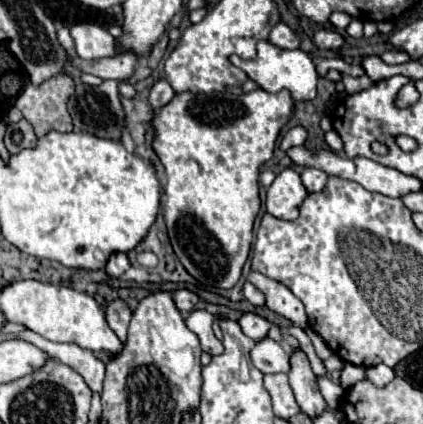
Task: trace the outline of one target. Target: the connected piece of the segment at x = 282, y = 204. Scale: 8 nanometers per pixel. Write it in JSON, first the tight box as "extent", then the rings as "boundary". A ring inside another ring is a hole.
{"extent":[267,168,307,220],"boundary":[[[285,168],[267,190],[267,212],[281,220],[295,220],[299,216],[299,206],[305,200],[307,190],[301,176],[293,168]]]}

